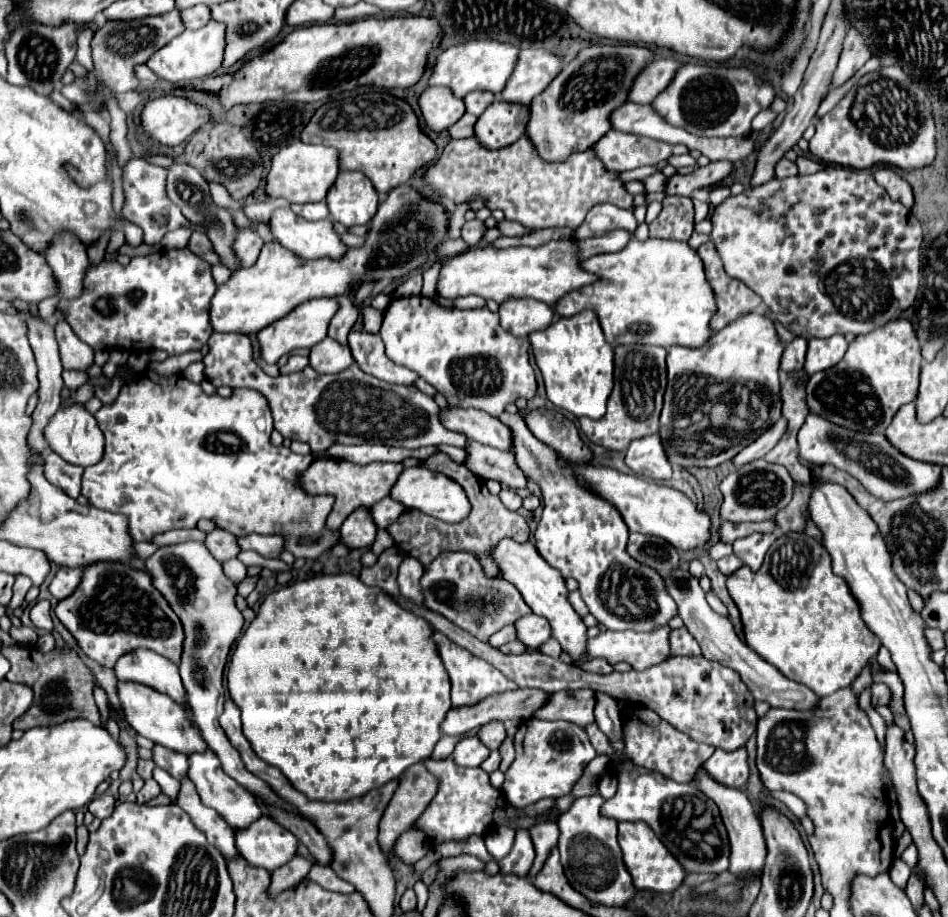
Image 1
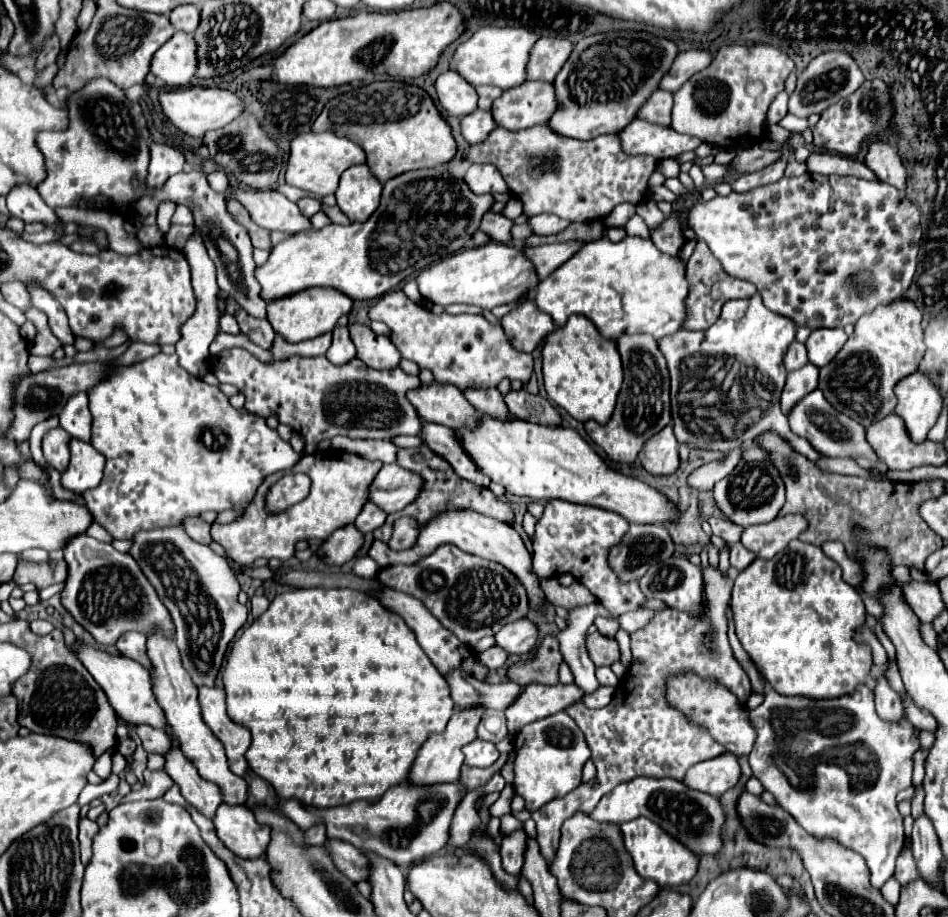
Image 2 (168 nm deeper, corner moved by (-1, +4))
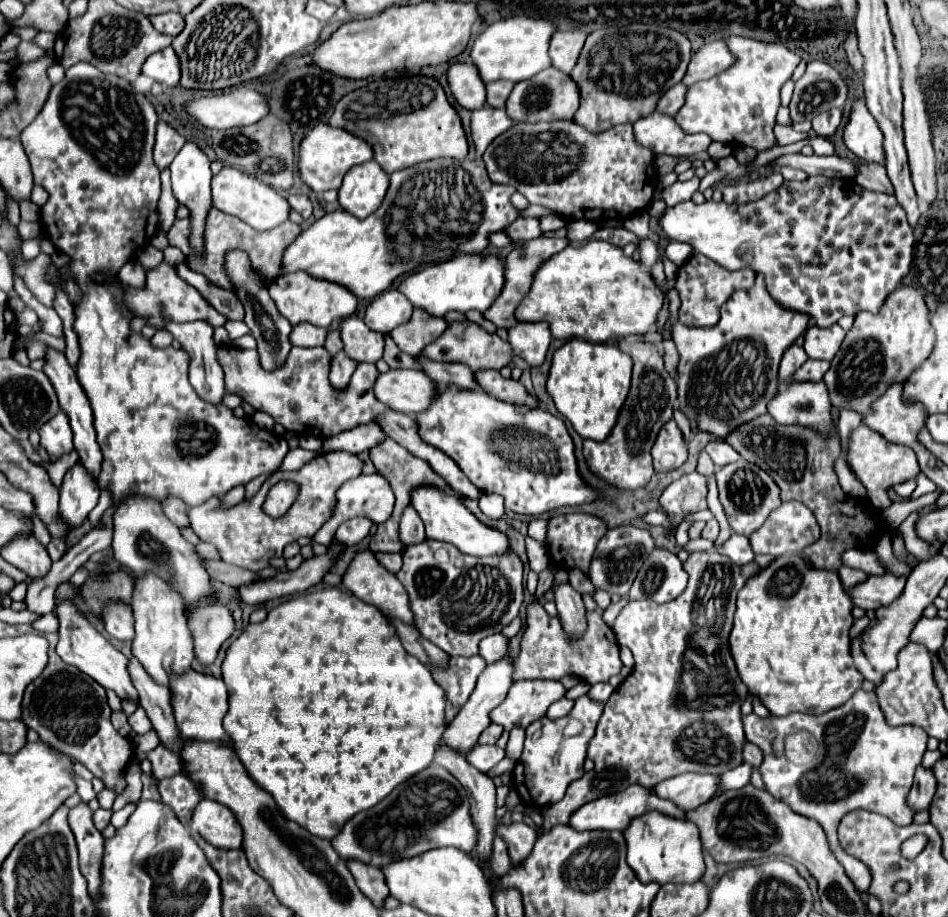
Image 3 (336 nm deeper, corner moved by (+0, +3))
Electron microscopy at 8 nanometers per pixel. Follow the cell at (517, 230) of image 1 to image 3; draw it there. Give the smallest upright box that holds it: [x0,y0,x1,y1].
[567,221,599,241]

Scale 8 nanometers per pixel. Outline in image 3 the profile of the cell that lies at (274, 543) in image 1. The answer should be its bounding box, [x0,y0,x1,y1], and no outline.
[189,451,363,571]

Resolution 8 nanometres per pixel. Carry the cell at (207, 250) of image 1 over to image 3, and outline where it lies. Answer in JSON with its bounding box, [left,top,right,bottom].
[157,169,179,233]

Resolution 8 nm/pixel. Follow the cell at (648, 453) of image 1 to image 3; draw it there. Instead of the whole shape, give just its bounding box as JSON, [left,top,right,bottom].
[651,421,687,473]

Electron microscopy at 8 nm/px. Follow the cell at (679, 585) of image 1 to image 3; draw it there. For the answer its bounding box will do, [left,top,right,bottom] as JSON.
[629,549,687,603]

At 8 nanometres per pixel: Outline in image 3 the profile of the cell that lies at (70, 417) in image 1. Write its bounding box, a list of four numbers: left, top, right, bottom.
[61,461,99,527]

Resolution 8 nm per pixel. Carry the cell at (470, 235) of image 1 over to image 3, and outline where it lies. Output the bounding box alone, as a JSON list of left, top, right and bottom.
[505,219,541,243]

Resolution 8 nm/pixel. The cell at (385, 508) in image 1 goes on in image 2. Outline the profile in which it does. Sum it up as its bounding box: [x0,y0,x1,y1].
[354,502,386,534]

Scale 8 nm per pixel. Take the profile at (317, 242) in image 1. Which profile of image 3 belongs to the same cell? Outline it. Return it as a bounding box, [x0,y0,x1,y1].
[211,167,291,231]

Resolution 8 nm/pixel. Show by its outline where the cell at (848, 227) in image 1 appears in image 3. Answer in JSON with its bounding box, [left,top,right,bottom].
[659,175,915,327]

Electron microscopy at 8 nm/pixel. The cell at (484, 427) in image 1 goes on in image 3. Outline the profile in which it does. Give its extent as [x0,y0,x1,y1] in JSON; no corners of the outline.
[375,369,439,415]

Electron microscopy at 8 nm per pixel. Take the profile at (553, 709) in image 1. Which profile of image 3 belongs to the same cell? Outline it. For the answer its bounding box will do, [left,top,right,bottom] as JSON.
[491,681,565,731]

